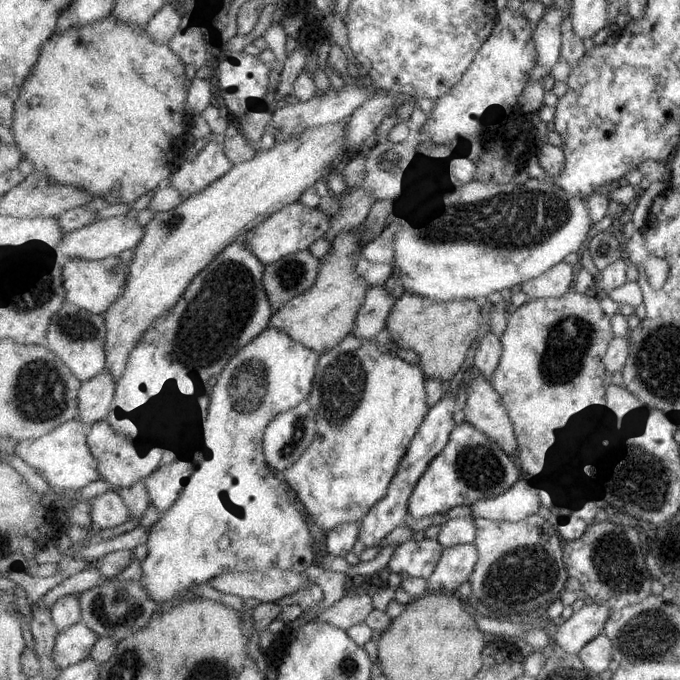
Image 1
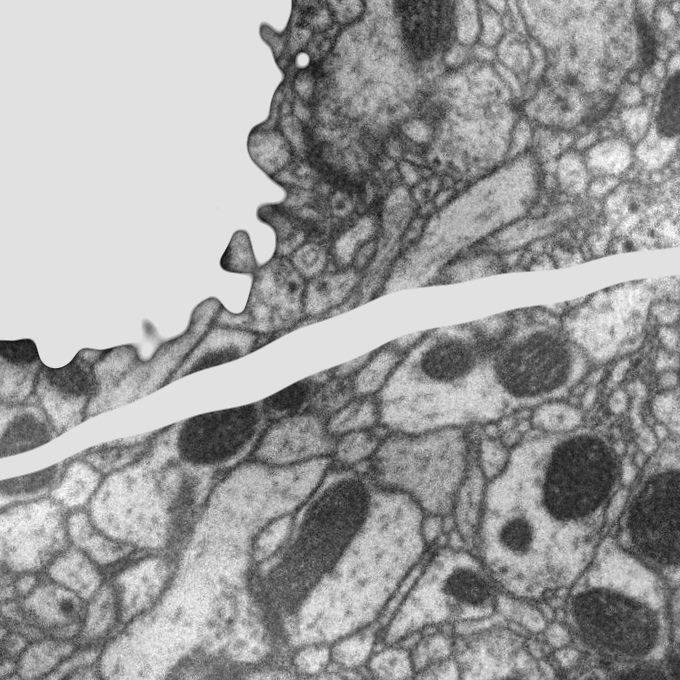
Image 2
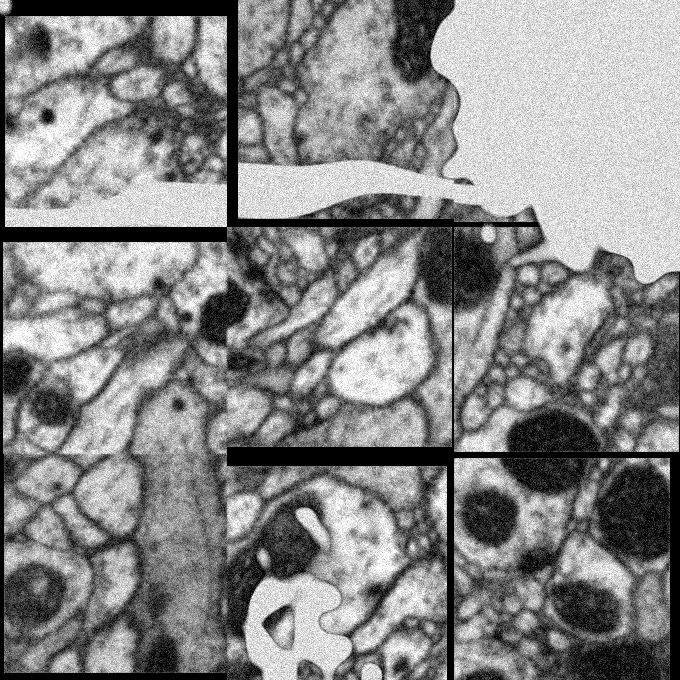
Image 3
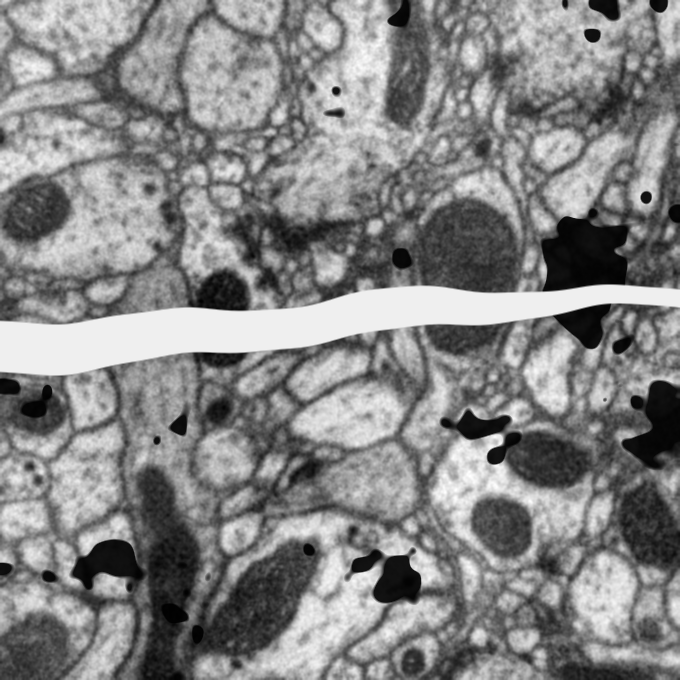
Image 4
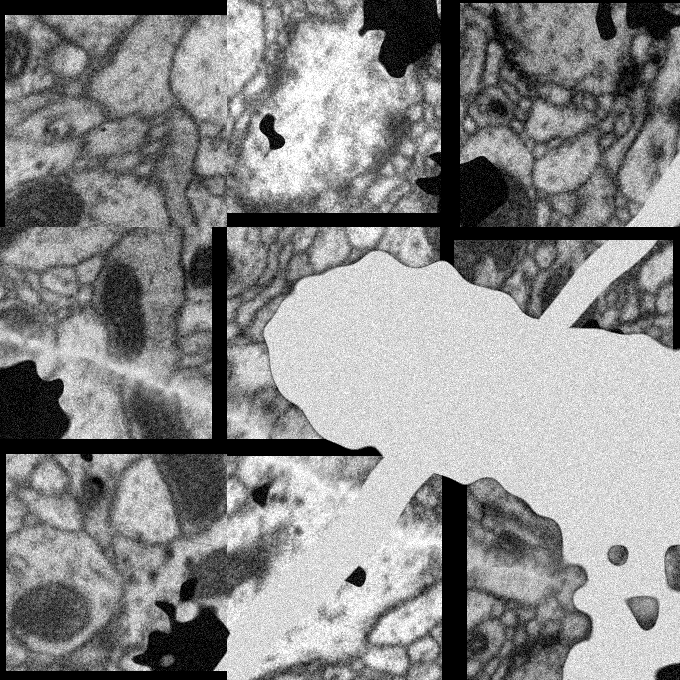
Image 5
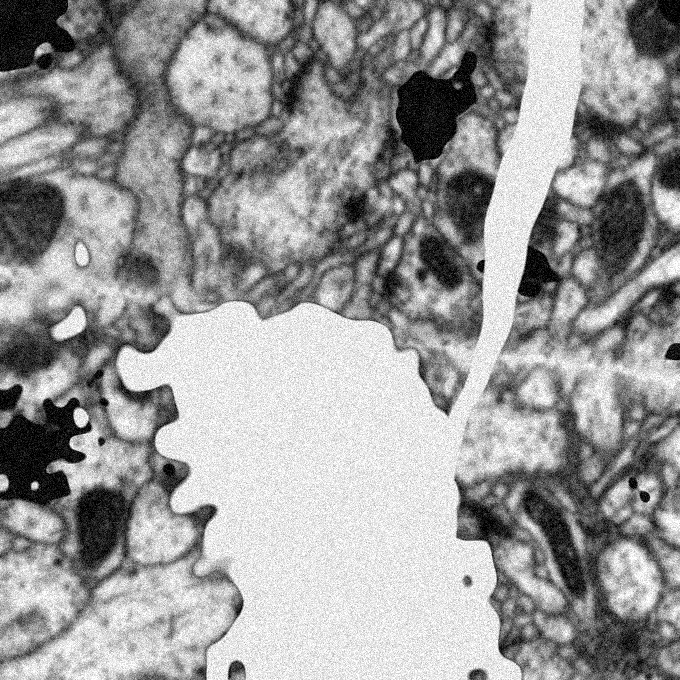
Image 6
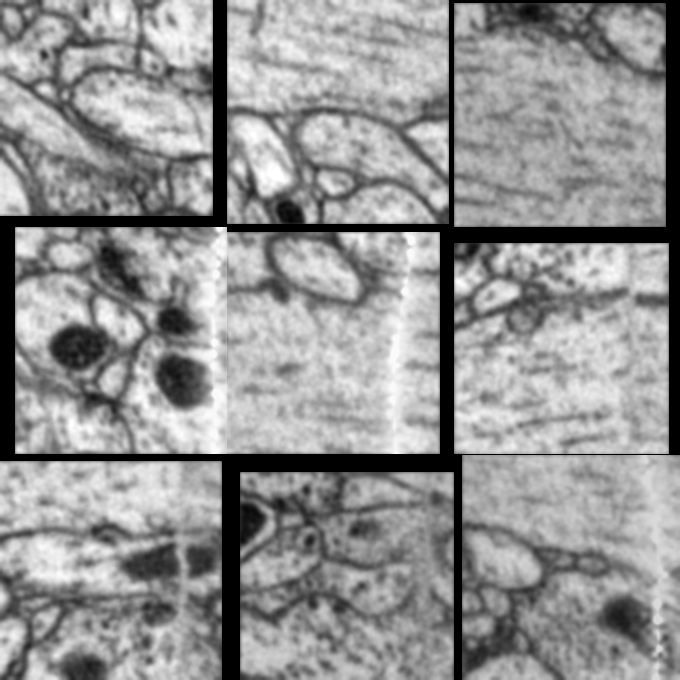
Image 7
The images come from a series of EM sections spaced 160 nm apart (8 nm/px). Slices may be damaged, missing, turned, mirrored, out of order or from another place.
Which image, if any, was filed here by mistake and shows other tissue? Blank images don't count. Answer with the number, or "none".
7

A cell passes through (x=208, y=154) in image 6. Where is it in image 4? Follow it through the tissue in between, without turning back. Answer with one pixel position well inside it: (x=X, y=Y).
(x=229, y=169)

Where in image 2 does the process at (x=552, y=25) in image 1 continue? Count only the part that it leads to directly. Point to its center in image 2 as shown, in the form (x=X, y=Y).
(x=574, y=176)

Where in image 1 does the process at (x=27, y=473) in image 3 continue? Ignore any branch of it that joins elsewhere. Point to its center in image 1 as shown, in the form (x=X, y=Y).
(x=97, y=395)

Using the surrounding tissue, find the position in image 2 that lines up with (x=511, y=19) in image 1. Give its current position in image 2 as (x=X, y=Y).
(x=556, y=127)

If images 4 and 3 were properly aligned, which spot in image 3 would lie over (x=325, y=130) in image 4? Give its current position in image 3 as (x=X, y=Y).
(x=334, y=90)

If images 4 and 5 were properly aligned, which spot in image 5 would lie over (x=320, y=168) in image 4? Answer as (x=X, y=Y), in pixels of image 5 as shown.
(x=308, y=116)

